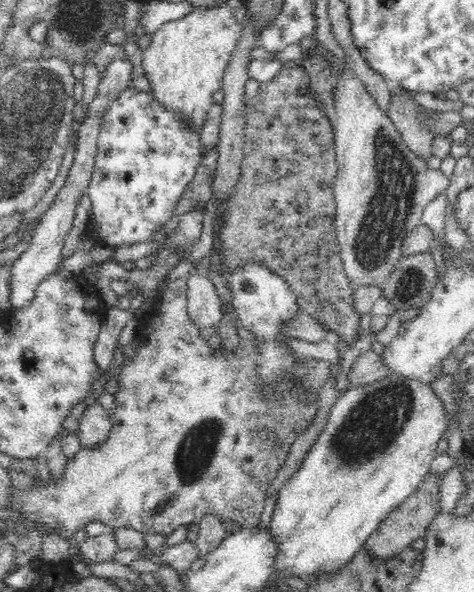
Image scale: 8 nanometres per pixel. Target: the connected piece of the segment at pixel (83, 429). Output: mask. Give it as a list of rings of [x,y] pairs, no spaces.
[[[95,402],[86,408],[82,414],[77,429],[82,448],[95,448],[109,438],[113,421],[102,405]]]

